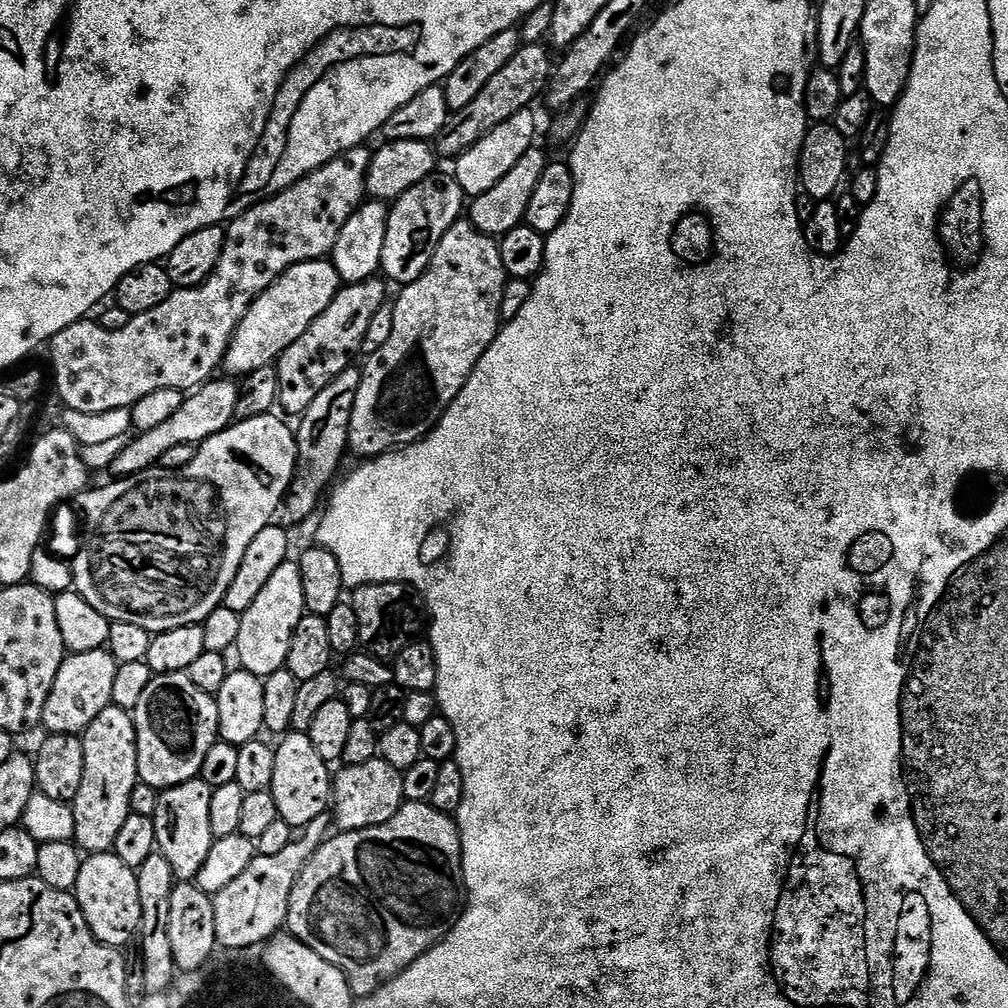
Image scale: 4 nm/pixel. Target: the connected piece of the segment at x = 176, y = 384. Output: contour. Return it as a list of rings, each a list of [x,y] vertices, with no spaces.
[[[364,146],[352,148],[298,183],[291,184],[285,192],[255,204],[249,212],[243,212],[231,221],[226,228],[222,258],[214,274],[198,287],[173,291],[162,306],[154,306],[154,310],[134,316],[122,330],[111,332],[100,323],[92,321],[91,324],[91,319],[85,318],[59,332],[50,341],[52,372],[56,375],[54,392],[62,397],[66,408],[83,414],[102,414],[119,408],[130,410],[142,402],[146,394],[154,394],[154,390],[177,388],[188,394],[213,379],[221,371],[224,355],[254,301],[290,265],[325,259],[338,242],[338,234],[342,234],[346,222],[365,203],[368,167],[373,155],[366,149]]]

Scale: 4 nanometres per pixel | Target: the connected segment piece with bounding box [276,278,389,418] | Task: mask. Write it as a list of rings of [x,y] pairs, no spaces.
[[[380,278],[341,287],[334,302],[330,302],[330,306],[326,306],[326,310],[314,318],[310,330],[306,330],[306,334],[302,334],[294,346],[280,355],[276,373],[280,379],[278,404],[281,409],[284,407],[293,418],[303,416],[310,402],[314,402],[314,398],[318,398],[318,394],[322,394],[322,390],[326,390],[326,386],[330,386],[330,382],[342,374],[342,370],[353,367],[355,360],[352,359],[361,355],[370,321],[380,308],[385,307],[387,287],[389,285]]]

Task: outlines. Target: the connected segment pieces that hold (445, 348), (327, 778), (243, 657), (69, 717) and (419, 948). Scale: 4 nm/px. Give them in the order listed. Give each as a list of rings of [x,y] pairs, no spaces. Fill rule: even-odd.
[[[468,218],[457,220],[454,226],[450,226],[450,230],[446,230],[442,242],[438,242],[438,250],[434,254],[432,265],[428,268],[428,271],[423,272],[412,284],[403,285],[399,289],[400,297],[397,298],[396,304],[391,305],[394,314],[394,330],[390,330],[390,338],[386,341],[386,346],[382,346],[382,350],[378,350],[373,356],[367,357],[363,361],[365,364],[362,364],[358,398],[354,398],[354,414],[350,420],[350,434],[348,435],[348,447],[351,455],[360,456],[356,458],[385,456],[388,452],[395,452],[398,448],[407,448],[410,444],[418,443],[419,440],[424,439],[425,436],[436,429],[436,425],[444,417],[445,410],[456,401],[458,394],[466,386],[474,366],[478,366],[482,354],[486,354],[486,350],[494,342],[497,334],[500,333],[502,327],[500,318],[502,294],[506,290],[509,279],[506,266],[502,264],[502,254],[500,253],[497,237],[482,234]]]
[[[289,731],[281,740],[284,741],[275,745],[274,782],[270,790],[274,794],[274,802],[278,802],[280,819],[287,822],[294,830],[304,830],[310,822],[314,822],[319,816],[329,811],[334,800],[334,776],[331,771],[328,773],[329,761],[324,760],[322,754],[318,754],[307,732]]]
[[[285,562],[278,566],[278,570],[274,570],[270,582],[266,582],[266,587],[258,594],[258,598],[254,598],[254,606],[250,606],[250,610],[243,612],[240,617],[242,627],[238,629],[238,642],[234,649],[234,656],[240,659],[239,667],[261,678],[285,667],[294,630],[298,630],[298,622],[302,622],[304,615],[304,583],[300,565]]]
[[[104,648],[65,655],[58,678],[54,678],[50,698],[46,700],[43,727],[48,727],[47,731],[52,734],[75,736],[84,733],[90,722],[94,722],[94,718],[112,704],[117,667],[112,653]]]
[[[405,802],[398,810],[398,814],[394,814],[394,818],[390,818],[390,822],[386,822],[377,828],[363,828],[357,832],[341,831],[340,836],[333,835],[331,838],[321,844],[319,850],[308,861],[306,867],[291,894],[291,902],[288,907],[287,931],[296,939],[301,940],[306,946],[310,946],[310,950],[314,950],[314,954],[322,954],[322,958],[326,962],[330,962],[334,966],[338,966],[343,972],[348,973],[353,993],[359,994],[361,997],[370,996],[377,992],[388,981],[393,980],[398,974],[402,974],[415,962],[418,958],[422,958],[430,951],[435,944],[447,938],[452,927],[460,921],[460,917],[466,907],[462,897],[465,895],[464,873],[462,871],[462,861],[464,859],[465,841],[460,841],[460,832],[462,836],[462,828],[459,823],[456,824],[451,815],[447,812],[439,812],[437,808],[433,808],[431,803],[409,803]]]

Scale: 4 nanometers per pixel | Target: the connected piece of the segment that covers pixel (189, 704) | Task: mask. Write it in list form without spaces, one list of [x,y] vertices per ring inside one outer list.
[[[165,672],[153,675],[150,686],[138,700],[134,710],[136,721],[136,745],[138,746],[139,783],[149,784],[157,790],[173,788],[182,782],[190,782],[199,777],[206,754],[220,740],[220,722],[215,695],[206,690],[198,690],[190,682],[187,672]]]

